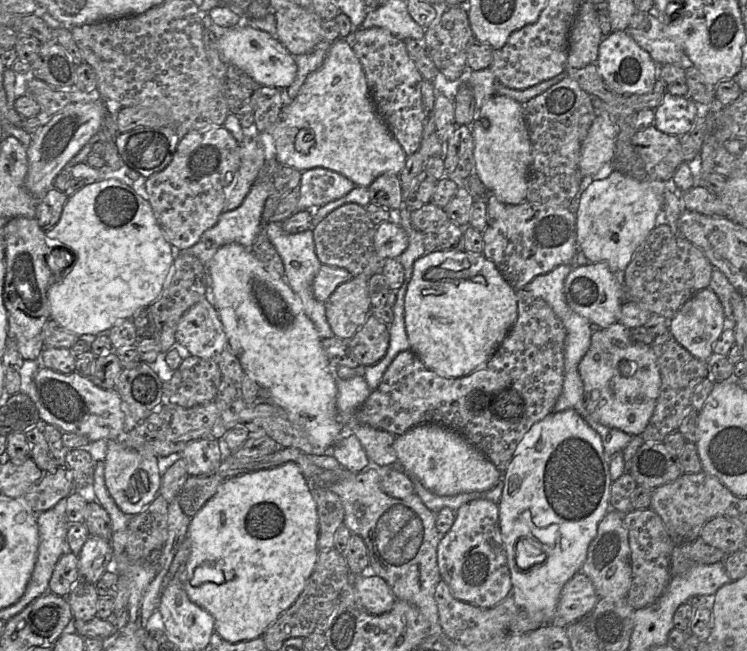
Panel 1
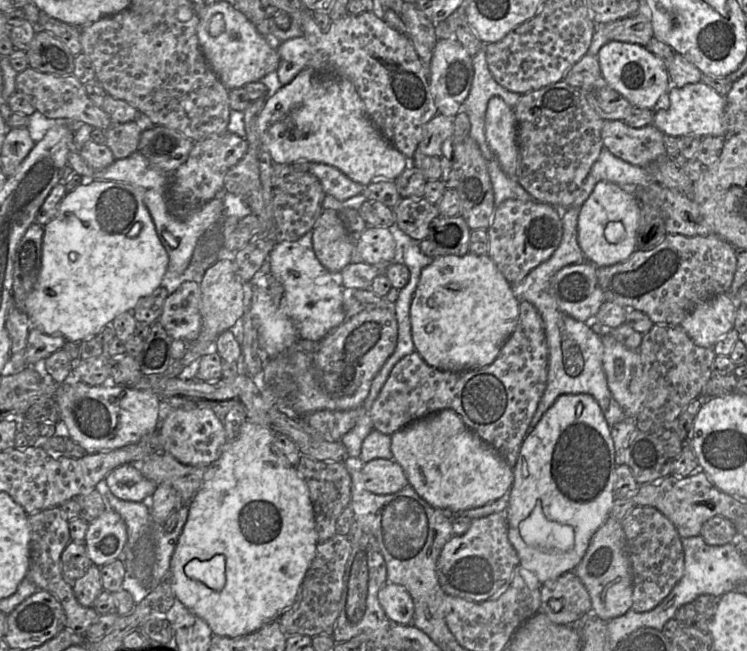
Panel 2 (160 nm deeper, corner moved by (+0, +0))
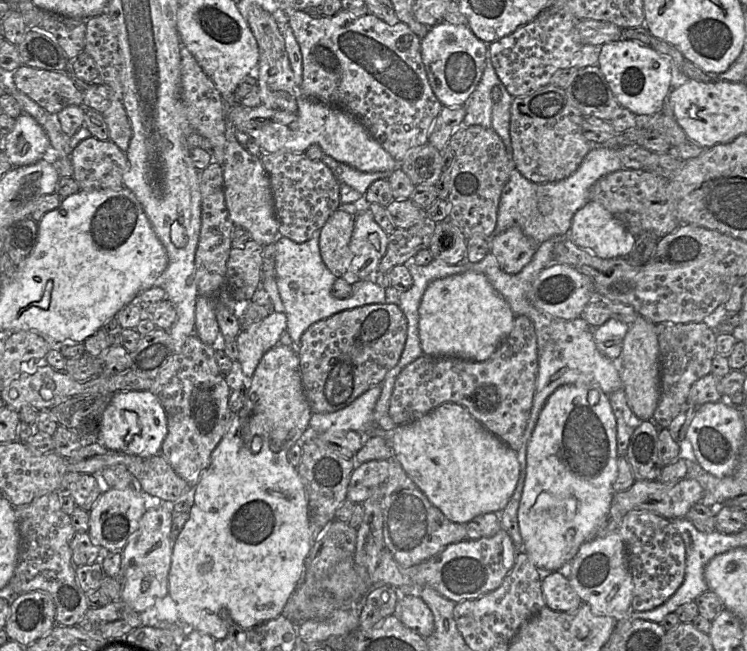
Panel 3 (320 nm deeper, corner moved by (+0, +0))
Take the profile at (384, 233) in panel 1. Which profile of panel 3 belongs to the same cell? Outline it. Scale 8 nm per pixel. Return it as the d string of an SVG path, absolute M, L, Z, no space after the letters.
M362 201L349 243L350 265L344 279L351 285L357 281L373 279L387 246L388 235Z

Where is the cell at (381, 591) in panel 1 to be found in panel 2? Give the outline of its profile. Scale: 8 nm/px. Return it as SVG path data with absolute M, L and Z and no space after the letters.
M387 582L378 592L378 600L392 622L400 625L412 624L414 602L405 587Z

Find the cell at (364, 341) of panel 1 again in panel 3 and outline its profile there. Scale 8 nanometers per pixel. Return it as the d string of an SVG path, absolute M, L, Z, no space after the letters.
M369 304L339 312L317 321L302 334L299 365L302 385L313 412L330 413L345 408L362 393L383 382L389 370L396 366L407 336L407 320L396 304Z

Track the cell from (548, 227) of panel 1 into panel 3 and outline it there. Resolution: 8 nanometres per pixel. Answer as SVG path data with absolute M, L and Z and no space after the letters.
M513 226L490 239L490 252L507 274L520 273L528 265L538 244L528 238L518 226Z

